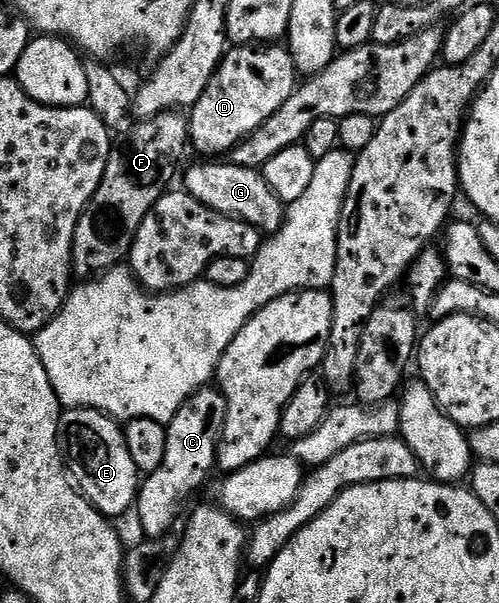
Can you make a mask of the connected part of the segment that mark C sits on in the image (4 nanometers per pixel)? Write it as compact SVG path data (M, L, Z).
M214 386L193 392L184 406L180 406L180 410L169 417L166 424L168 443L164 445L164 462L160 462L160 467L141 481L138 490L136 513L138 512L138 524L142 527L141 535L145 539L159 540L175 531L174 523L183 519L190 495L200 491L202 483L209 478L210 471L215 471L218 442L222 438L225 421L226 399Z

